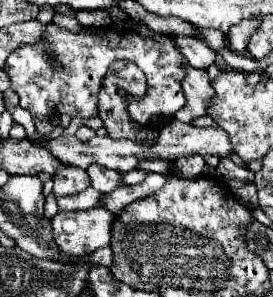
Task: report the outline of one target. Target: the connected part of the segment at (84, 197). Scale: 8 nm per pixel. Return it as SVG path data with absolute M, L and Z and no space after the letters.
M88 187L86 191L74 195L74 197L58 197L58 207L60 209L90 209L90 207L100 207L104 195L100 195L96 189Z

